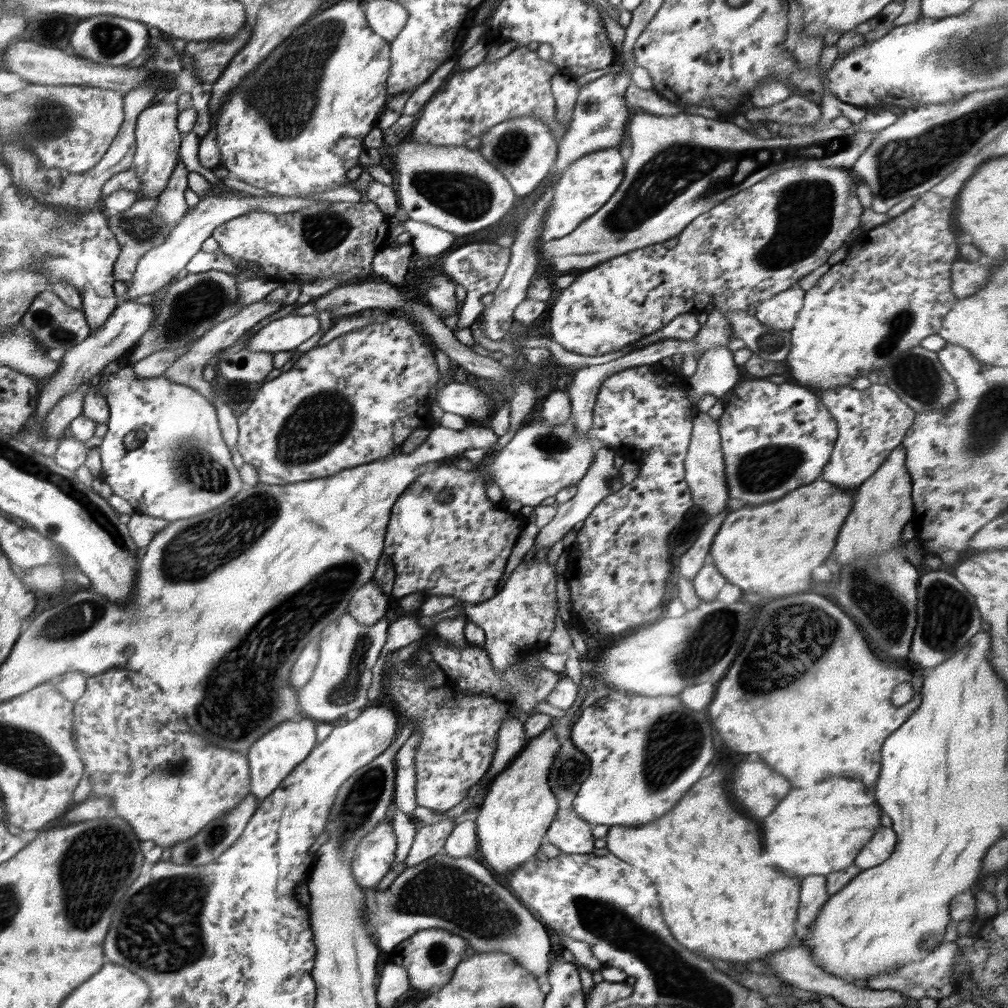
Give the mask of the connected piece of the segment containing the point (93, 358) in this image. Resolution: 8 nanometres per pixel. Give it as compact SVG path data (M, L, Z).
M135 301L119 302L114 311L108 315L108 320L102 327L91 331L80 344L68 349L60 361L61 368L54 376L50 376L47 384L41 392L36 419L41 424L41 420L46 417L46 413L60 402L66 394L74 392L79 386L86 384L88 379L98 375L101 371L114 366L117 358L124 353L131 352L138 340L145 336L145 332L152 326L156 318L156 308L154 304L139 304Z

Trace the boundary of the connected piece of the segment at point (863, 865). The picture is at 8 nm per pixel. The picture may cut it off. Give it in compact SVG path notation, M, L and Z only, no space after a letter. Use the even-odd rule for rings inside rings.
M881 825L874 831L872 840L860 850L860 854L854 859L854 865L862 870L882 864L894 851L898 837L891 827Z

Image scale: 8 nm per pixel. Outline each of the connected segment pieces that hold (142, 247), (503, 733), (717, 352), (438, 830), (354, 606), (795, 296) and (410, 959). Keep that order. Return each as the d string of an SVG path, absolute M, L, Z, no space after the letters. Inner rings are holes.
M158 198L138 199L132 207L124 212L111 215L109 224L117 237L118 243L121 244L121 254L118 255L117 262L114 264L114 280L121 280L128 283L134 278L134 271L137 270L138 261L148 250L159 247L170 235L174 225L166 225L164 218L158 218L154 214L154 207L158 203Z
M508 719L506 722L502 722L497 738L496 750L490 768L484 775L484 780L490 783L495 776L508 768L508 765L522 752L524 746L530 740L526 735L526 731L524 731L523 723L518 719Z
M728 345L710 347L697 359L696 372L688 378L688 399L696 408L704 395L725 398L739 383L738 366Z
M444 818L420 828L415 834L414 842L406 857L406 867L418 864L442 851L448 835L454 830L454 827L454 819Z
M374 579L356 590L348 605L348 613L364 625L372 625L389 610L388 595L382 593Z
M798 286L788 288L768 298L768 300L762 301L762 303L758 305L756 318L764 325L768 325L774 329L791 331L801 311L804 295L805 291Z
M426 928L418 930L406 941L395 946L392 952L392 962L404 966L410 979L410 989L433 990L433 986L442 986L454 975L458 964L461 964L469 954L464 954L468 948L466 940L462 936L456 936L448 930L440 928Z

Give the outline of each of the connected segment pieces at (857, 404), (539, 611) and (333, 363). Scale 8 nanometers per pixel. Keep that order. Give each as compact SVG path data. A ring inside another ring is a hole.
M882 380L861 391L844 385L817 393L822 404L834 417L838 428L833 452L819 478L834 484L840 490L854 488L855 491L901 444L913 424L916 412L906 402L902 402L900 396Z
M535 558L522 561L517 568L510 573L504 587L487 601L475 604L472 602L460 602L454 596L428 596L417 611L420 616L432 616L444 610L450 610L452 606L461 605L468 620L476 622L485 632L484 649L490 657L490 663L498 673L508 669L518 660L521 648L532 646L538 642L547 642L553 633L558 605L556 598L556 574L555 566L548 563L547 558L538 560Z
M392 312L388 313L388 320L382 323L370 323L364 327L346 332L336 339L305 352L295 365L288 371L284 371L278 377L269 382L260 384L258 394L249 408L237 419L239 426L239 438L237 449L244 463L251 464L258 472L260 484L286 485L326 478L338 474L346 468L354 468L362 464L369 464L382 458L387 458L393 453L396 447L402 446L406 439L418 428L434 429L439 425L438 420L434 420L430 413L430 401L435 390L434 384L440 379L438 365L436 365L435 348L430 342L430 337L422 332L422 325L418 325L408 313Z

